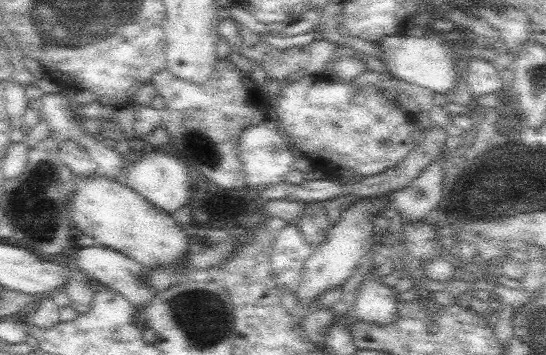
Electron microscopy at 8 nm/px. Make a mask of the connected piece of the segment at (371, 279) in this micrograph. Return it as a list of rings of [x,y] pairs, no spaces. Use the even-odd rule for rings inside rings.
[[[375,271],[368,273],[359,286],[355,300],[356,317],[370,324],[388,326],[400,320],[398,292],[380,281]]]

